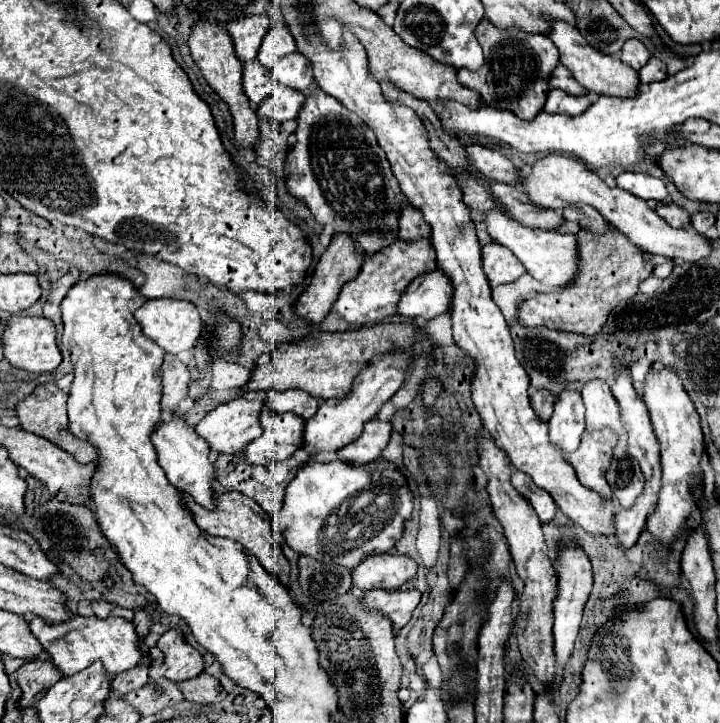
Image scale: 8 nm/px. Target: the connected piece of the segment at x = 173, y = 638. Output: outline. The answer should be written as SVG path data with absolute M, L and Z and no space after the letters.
M170 629L160 637L158 649L164 653L164 677L174 683L194 679L204 669L202 655L190 647L176 629Z

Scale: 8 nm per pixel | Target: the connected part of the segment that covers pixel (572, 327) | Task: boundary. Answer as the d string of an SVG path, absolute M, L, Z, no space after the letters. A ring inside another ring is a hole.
M580 229L576 233L576 243L580 257L576 277L562 291L536 293L532 299L522 301L518 319L524 327L546 327L592 337L604 327L608 313L622 301L634 297L638 285L652 273L652 265L644 261L642 251L620 233L612 233L612 239L600 239Z

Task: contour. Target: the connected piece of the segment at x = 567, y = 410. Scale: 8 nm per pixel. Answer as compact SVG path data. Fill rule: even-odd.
M564 391L556 397L554 413L548 421L552 445L568 455L578 449L584 433L584 405L582 397L574 391Z

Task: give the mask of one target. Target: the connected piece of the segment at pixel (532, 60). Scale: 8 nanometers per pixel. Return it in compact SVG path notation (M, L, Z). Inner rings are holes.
M488 19L478 23L476 39L484 49L484 63L476 71L458 69L458 81L468 89L478 91L486 105L508 109L520 119L534 119L544 109L550 75L560 65L558 51L552 41L546 35L526 33L518 27L500 29Z

